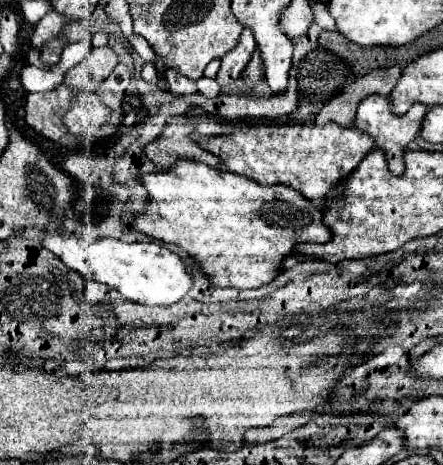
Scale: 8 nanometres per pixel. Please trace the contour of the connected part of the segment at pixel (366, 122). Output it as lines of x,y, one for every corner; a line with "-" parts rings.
369,95
367,99
363,99
357,107
357,119
355,119
355,127
367,135
373,137
373,141
377,143
377,147
387,153
387,161
389,161
389,171
399,175
401,169
405,169
403,165
403,151
407,151
407,145
415,139
415,135
419,133
419,123
425,115
427,107
421,105
421,103
413,103
413,107
405,113
405,115
395,115
391,113
391,107
389,107
389,99
387,97
381,97
381,95

